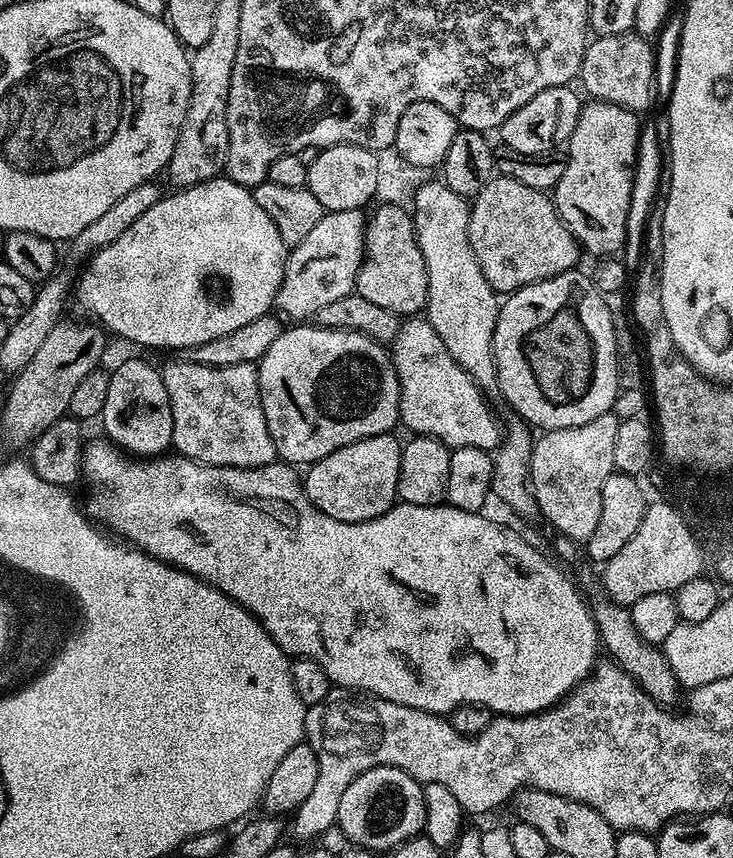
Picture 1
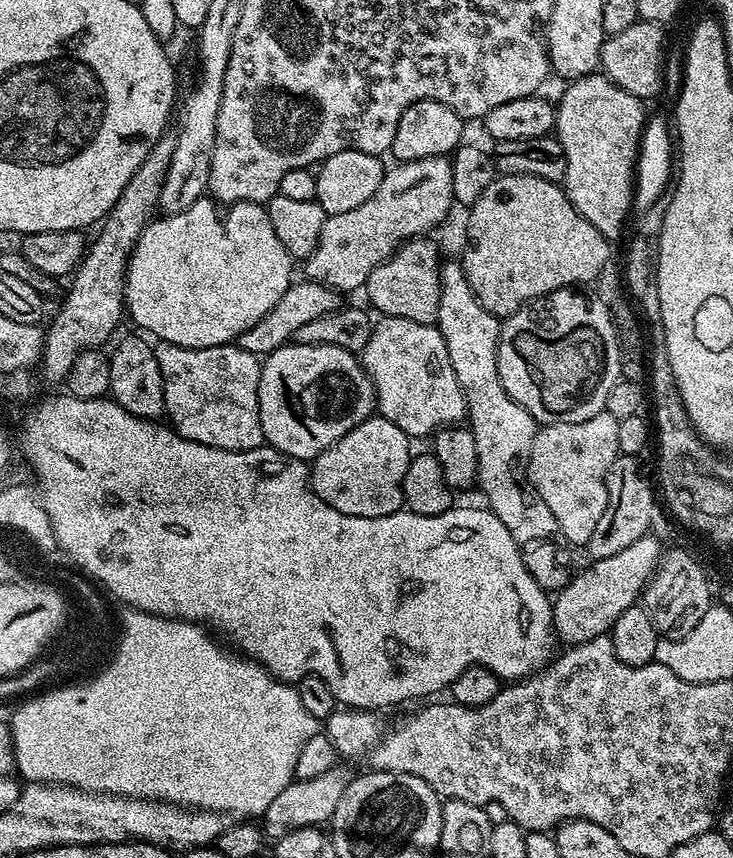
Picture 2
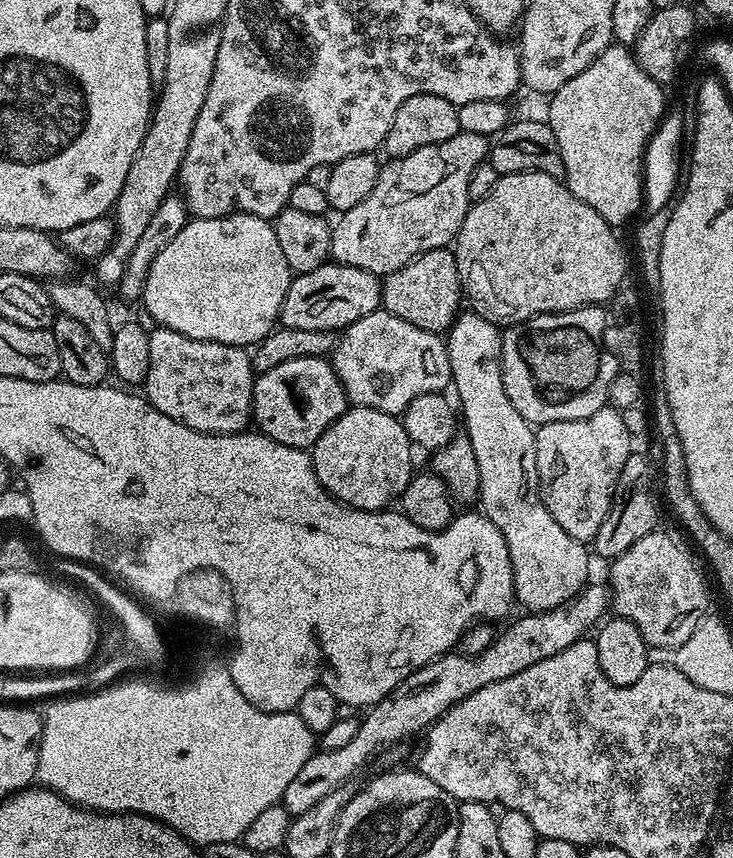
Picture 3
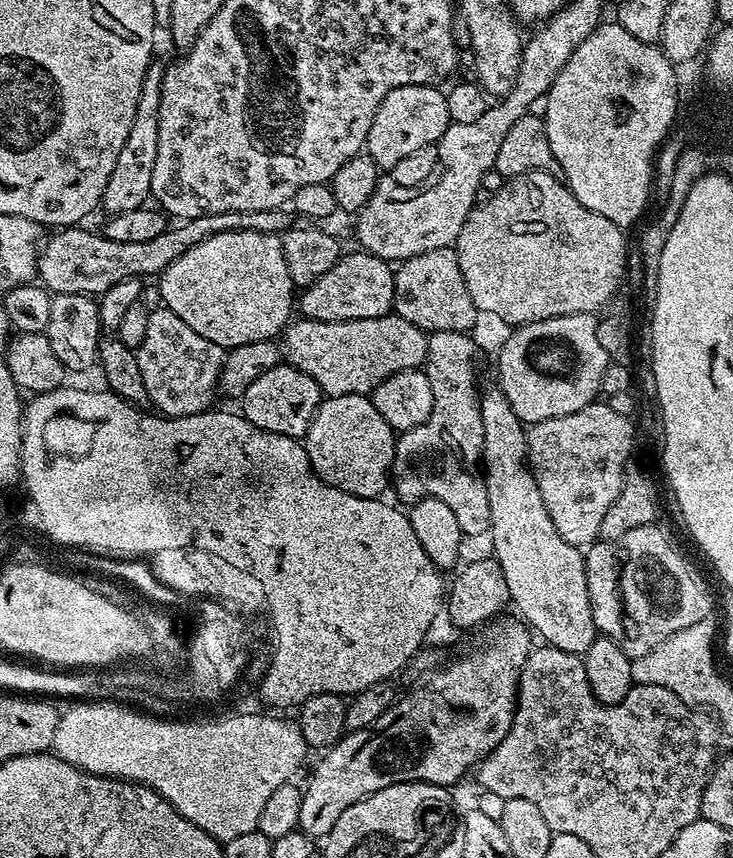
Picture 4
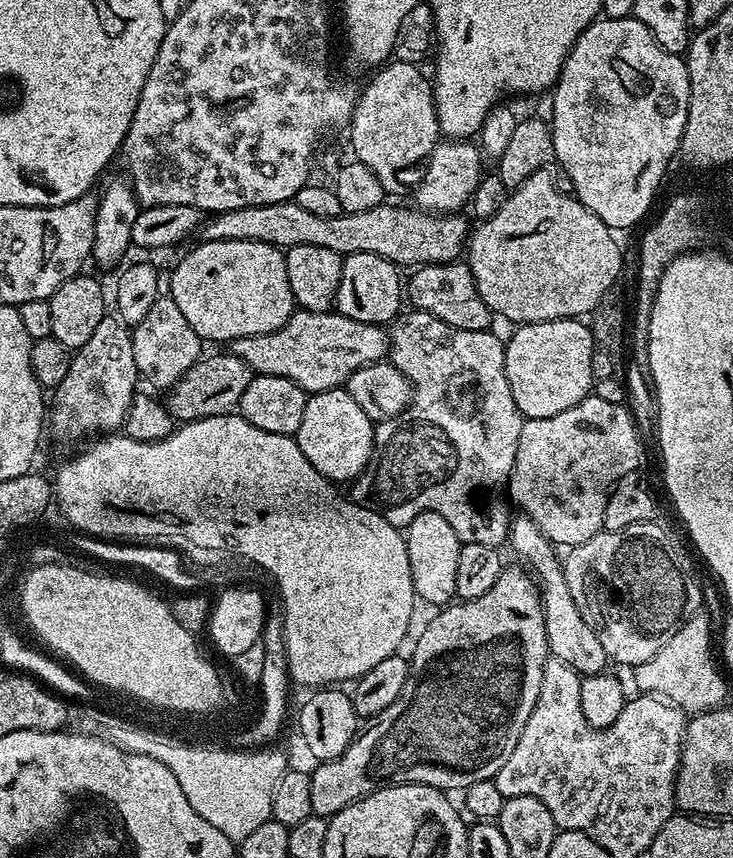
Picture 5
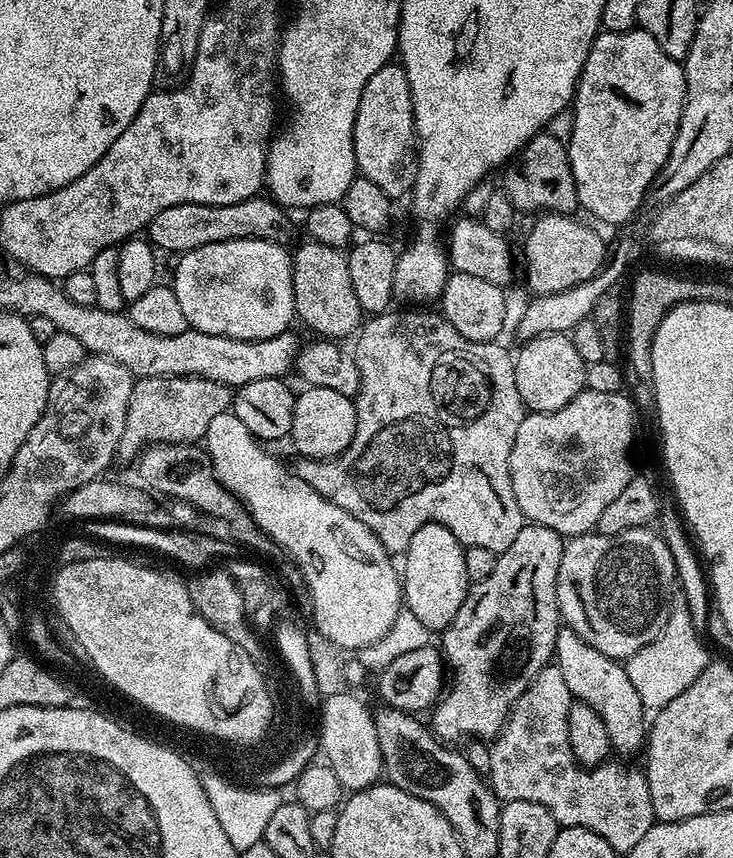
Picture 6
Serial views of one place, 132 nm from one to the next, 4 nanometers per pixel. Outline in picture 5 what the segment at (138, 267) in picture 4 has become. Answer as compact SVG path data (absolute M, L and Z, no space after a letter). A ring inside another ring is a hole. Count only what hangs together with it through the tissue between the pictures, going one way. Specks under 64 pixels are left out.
M287 200L209 215L201 223L198 236L203 242L266 242L281 250L294 246L326 246L326 250L334 250L342 258L365 252L378 254L397 266L451 264L465 255L466 245L470 240L470 224L462 217L460 214L425 212L415 206L399 208L396 204L385 202L374 206L374 210L362 210L362 214L346 212L338 218L321 218L302 210L302 206L298 206L292 200Z

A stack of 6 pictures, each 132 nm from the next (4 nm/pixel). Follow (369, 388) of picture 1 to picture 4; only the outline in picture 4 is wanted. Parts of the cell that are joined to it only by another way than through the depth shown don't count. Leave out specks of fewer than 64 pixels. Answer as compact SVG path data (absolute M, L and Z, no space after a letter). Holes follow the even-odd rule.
M287 362L274 366L274 370L266 370L246 390L242 397L242 415L254 426L267 432L302 438L308 433L310 422L318 410L322 393L318 382L310 378L310 374L302 374L302 370L293 368Z

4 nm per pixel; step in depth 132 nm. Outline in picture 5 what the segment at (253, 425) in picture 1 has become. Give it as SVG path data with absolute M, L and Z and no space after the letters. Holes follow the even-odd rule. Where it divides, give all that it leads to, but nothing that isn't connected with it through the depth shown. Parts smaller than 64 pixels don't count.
M162 294L150 306L146 318L142 322L131 325L132 345L134 346L134 362L137 373L144 376L156 388L167 390L186 374L201 359L202 341L200 335L186 322L182 310L178 310L178 302L174 302L171 295Z

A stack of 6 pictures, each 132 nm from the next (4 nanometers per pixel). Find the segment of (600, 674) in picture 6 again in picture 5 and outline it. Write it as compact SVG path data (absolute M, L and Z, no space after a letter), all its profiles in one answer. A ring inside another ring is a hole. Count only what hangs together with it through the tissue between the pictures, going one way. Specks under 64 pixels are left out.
M520 514L511 521L508 529L507 547L512 547L516 551L516 556L521 565L536 581L537 589L540 593L540 605L544 611L544 621L546 622L546 638L548 639L549 653L555 659L566 662L574 671L580 673L581 677L593 676L605 671L609 667L610 661L606 650L602 650L602 642L598 642L598 634L586 626L586 618L578 614L578 606L574 606L574 598L570 598L570 590L566 587L566 574L561 557L556 557L557 545L547 540L534 526L530 517Z

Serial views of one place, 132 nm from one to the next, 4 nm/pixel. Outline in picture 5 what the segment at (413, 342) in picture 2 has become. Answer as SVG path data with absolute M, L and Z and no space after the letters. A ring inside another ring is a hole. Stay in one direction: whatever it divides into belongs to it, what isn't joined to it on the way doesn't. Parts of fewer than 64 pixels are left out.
M296 310L281 328L270 334L247 336L231 341L230 352L231 355L242 358L242 362L246 362L246 366L250 366L253 373L262 376L290 378L290 382L294 382L305 392L311 394L341 387L348 381L350 374L354 374L354 370L367 364L381 363L389 355L390 345L388 333L381 325L354 322L354 318L346 318L341 312L335 310L327 312Z

